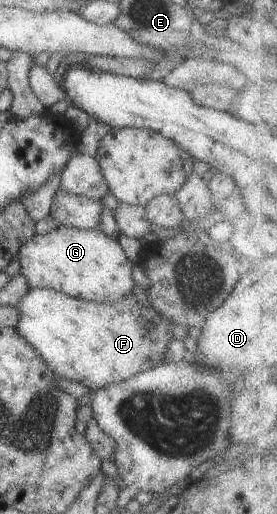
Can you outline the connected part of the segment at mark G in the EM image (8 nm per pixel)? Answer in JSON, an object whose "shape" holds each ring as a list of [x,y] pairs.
{"shape":[[[58,226],[45,234],[37,234],[19,247],[17,255],[20,262],[20,274],[27,279],[29,288],[52,289],[66,293],[71,297],[97,303],[113,303],[121,297],[127,297],[135,287],[133,263],[129,261],[118,239],[98,229],[79,229]]]}

